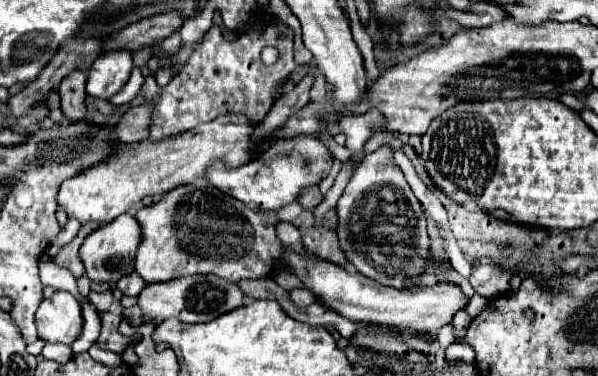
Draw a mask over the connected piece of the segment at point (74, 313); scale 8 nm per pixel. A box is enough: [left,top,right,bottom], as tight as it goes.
[36,292,82,344]

